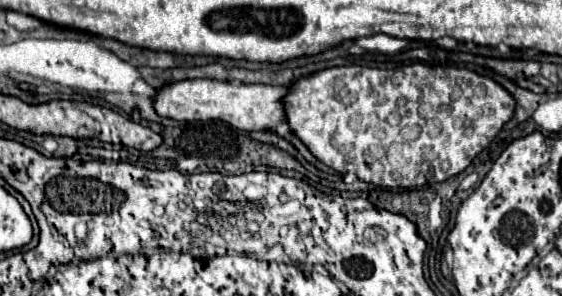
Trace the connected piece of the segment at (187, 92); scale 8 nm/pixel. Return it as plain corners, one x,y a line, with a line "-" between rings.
185,79
157,89
153,105
161,117
171,117
177,121
219,119
243,131
273,131
277,125
287,123
287,107
283,103
287,95
287,87
233,85
215,79

